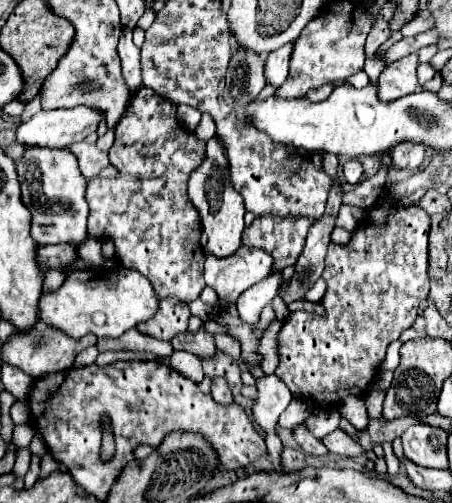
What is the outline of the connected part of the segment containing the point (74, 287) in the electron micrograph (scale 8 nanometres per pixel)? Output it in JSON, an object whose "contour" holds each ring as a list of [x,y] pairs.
{"contour":[[[123,266],[115,270],[89,268],[71,274],[57,292],[43,294],[39,300],[41,320],[71,338],[81,338],[85,334],[95,334],[99,338],[111,336],[119,338],[129,328],[155,316],[159,300],[145,276]]]}

